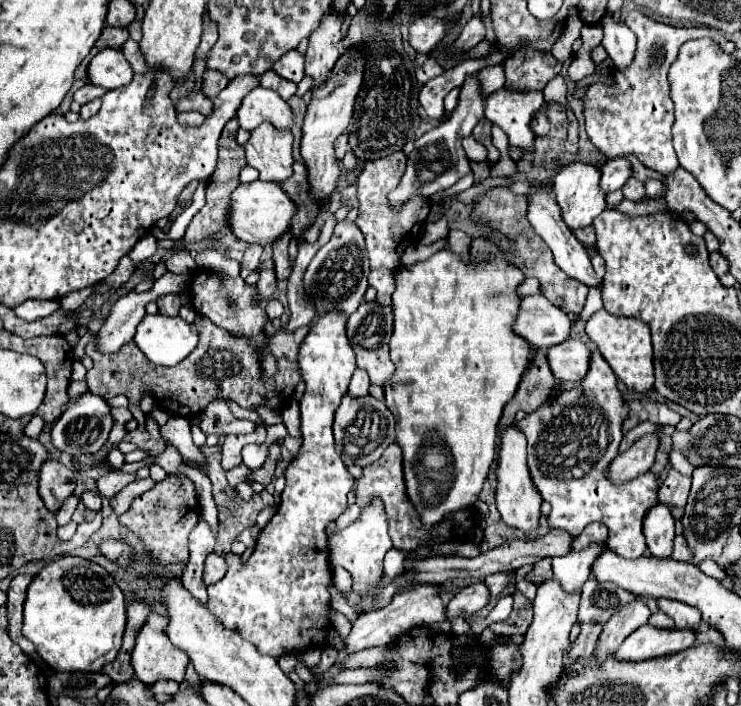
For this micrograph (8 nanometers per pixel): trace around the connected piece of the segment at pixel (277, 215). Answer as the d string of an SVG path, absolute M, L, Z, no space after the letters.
M252 181L252 183L240 183L228 203L228 227L232 233L246 241L246 243L260 243L260 245L270 245L286 227L292 223L292 215L296 211L296 205L290 201L290 197L276 185L276 183L266 183L266 181Z

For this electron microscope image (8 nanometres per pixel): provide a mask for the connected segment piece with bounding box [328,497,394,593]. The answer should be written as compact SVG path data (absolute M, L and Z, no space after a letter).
M374 497L370 501L370 505L366 505L360 513L360 517L350 523L346 529L338 531L330 541L328 541L328 557L330 557L330 565L340 565L346 571L350 571L350 575L354 577L354 591L356 593L364 593L370 589L376 589L380 585L382 579L382 561L386 551L390 551L394 545L390 541L388 535L388 517L384 511L384 505L378 497Z

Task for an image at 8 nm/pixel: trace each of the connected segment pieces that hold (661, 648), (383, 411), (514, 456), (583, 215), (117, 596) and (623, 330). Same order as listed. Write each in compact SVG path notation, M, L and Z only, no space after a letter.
M642 625L638 627L638 631L632 631L626 637L616 655L618 659L626 661L642 661L678 653L692 647L692 643L696 641L696 633L696 629L660 629L652 625Z
M348 393L342 397L340 407L336 409L334 415L334 441L336 441L336 451L342 457L350 457L352 463L366 467L370 463L374 463L384 449L396 441L396 433L394 433L394 417L388 411L388 407L374 399L372 395L364 395L364 397L350 397Z
M516 423L508 425L500 437L500 453L496 467L496 507L502 515L502 521L510 527L518 527L522 531L532 531L538 527L542 497L530 479L530 471L526 465L526 437L516 427Z
M582 161L564 165L554 177L554 199L562 209L562 219L570 229L580 229L592 225L592 221L602 213L606 205L606 193L600 189L600 169Z
M64 555L46 563L28 585L24 603L24 625L22 635L34 643L38 655L56 671L102 671L106 663L112 663L122 645L122 631L126 627L126 601L108 575L108 571L82 557Z
M600 309L586 321L586 333L602 357L608 361L616 377L632 391L648 393L654 389L654 367L652 367L652 343L650 327L634 317L616 317Z

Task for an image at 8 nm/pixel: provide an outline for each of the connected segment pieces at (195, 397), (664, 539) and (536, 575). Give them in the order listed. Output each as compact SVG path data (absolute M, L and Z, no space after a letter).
M198 315L196 325L200 325L200 343L192 351L190 357L186 357L178 367L158 367L134 347L134 341L126 343L118 353L114 355L102 355L96 349L96 339L86 347L86 355L92 357L94 367L86 373L88 389L94 395L104 397L114 397L114 395L126 395L130 403L140 403L140 395L144 389L152 389L152 395L158 403L158 407L164 407L172 411L174 415L184 415L184 417L196 417L200 411L206 409L206 405L214 399L228 399L240 403L240 407L246 409L256 409L260 405L270 407L270 409L284 409L286 401L292 399L292 393L296 385L300 383L298 375L298 347L302 339L306 337L308 327L300 327L292 333L288 331L278 331L272 337L266 337L266 345L270 347L270 353L276 357L278 367L276 375L272 377L274 387L268 387L268 379L262 375L260 367L260 351L252 339L246 337L234 337L226 329L216 327L212 321L206 317Z
M664 505L652 507L644 519L644 535L648 551L658 559L670 559L674 549L674 517Z
M548 557L548 559L540 559L534 567L532 567L532 571L526 575L526 579L530 581L530 583L536 583L536 585L540 585L540 583L544 583L546 579L550 579L552 577L552 559Z

